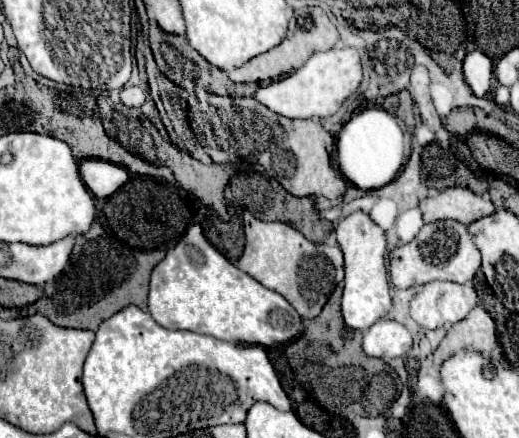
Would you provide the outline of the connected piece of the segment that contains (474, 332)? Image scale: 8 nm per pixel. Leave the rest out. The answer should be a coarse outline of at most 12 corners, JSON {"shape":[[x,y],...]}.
{"shape":[[475,305],[451,325],[435,351],[441,363],[459,349],[499,347],[495,321]]}

